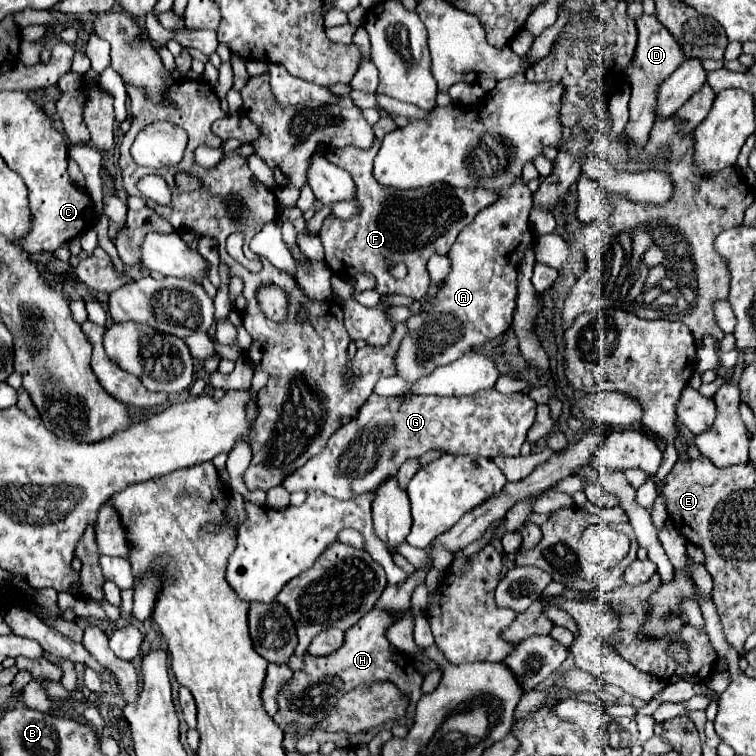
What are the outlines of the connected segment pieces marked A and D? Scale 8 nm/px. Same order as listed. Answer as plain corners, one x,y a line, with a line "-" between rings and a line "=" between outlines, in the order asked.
518,176
510,186
498,188
496,194
500,198
482,208
454,242
448,254
452,272
440,286
434,308
428,314
408,318
408,334
396,354
398,376
408,382
430,374
436,366
456,360
464,350
478,348
510,328
516,306
518,264
528,246
534,244
534,234
530,234
528,226
532,192
=
640,16
636,20
638,26
638,44
636,44
636,52
632,62
628,64
626,78
632,86
632,98
630,98
630,120
624,128
624,136
634,140
634,144
638,144
638,148
642,148
648,140
648,132
650,132
650,124
654,122
654,106
656,106
656,98
658,98
658,88
660,84
666,80
666,76
670,76
678,64
682,64
686,58
682,56
682,50
678,46
678,42
672,38
672,34
658,22
656,16

